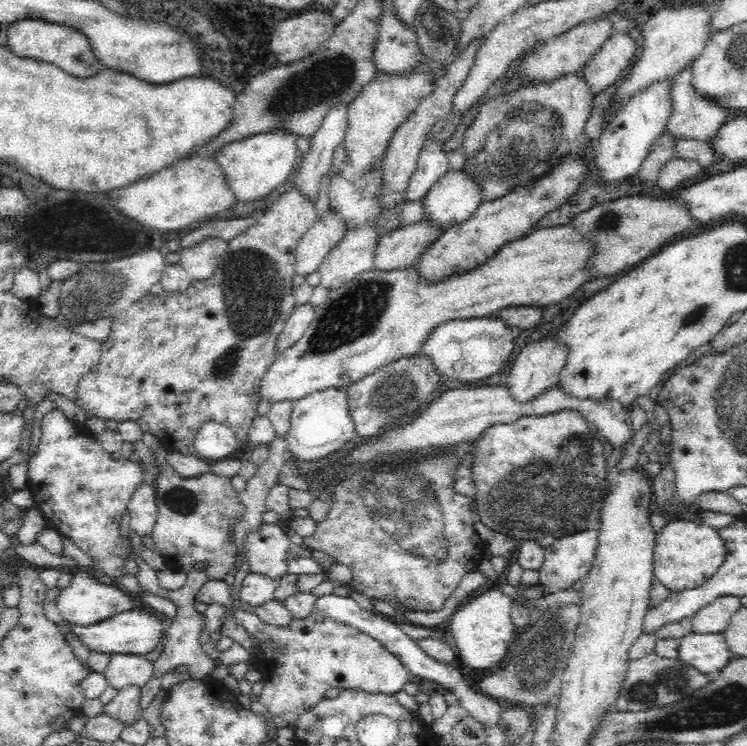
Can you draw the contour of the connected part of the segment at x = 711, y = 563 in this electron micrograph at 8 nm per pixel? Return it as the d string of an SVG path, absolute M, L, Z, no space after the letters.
M694 520L667 522L656 535L653 552L653 577L670 593L699 588L725 560L726 549L714 528Z

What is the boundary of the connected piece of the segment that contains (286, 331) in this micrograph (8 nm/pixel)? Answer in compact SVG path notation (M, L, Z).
M298 303L291 315L286 320L283 331L277 340L277 347L280 351L290 348L304 336L306 329L315 317L315 306L312 303Z

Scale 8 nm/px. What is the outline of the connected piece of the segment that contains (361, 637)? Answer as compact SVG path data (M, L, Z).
M315 608L306 618L291 616L288 626L272 626L259 619L257 614L235 609L233 616L237 624L256 640L258 653L256 667L263 675L263 690L258 706L266 708L274 727L293 728L296 719L307 710L314 708L330 688L358 689L370 694L394 695L408 682L408 670L387 648L384 648L369 634L348 624L330 618L325 612Z

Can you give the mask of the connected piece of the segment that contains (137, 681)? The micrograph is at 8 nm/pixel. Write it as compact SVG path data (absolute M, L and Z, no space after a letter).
M118 653L110 655L102 675L109 686L117 690L130 684L143 687L153 675L153 668L154 665L142 655Z

